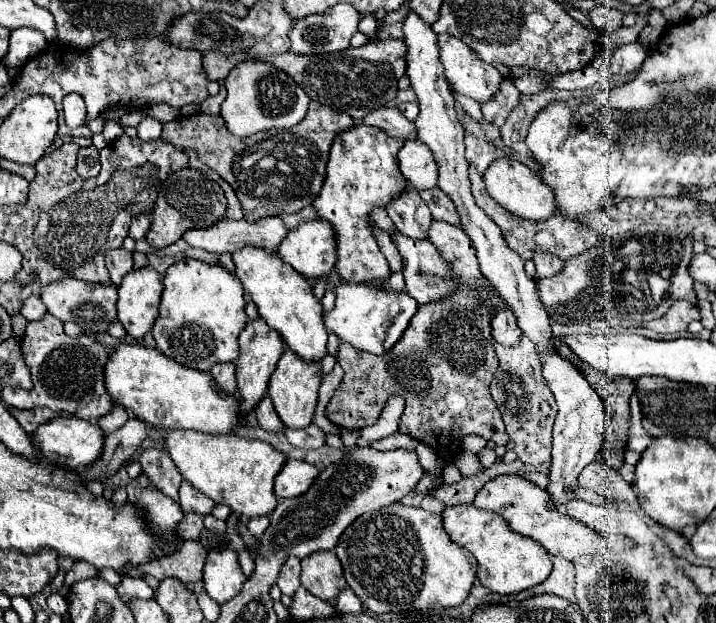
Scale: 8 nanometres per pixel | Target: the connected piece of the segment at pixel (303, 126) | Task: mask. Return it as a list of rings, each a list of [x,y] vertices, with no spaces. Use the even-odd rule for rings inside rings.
[[[311,101],[307,117],[289,129],[267,129],[249,137],[235,137],[229,133],[221,115],[197,113],[163,123],[161,139],[183,151],[195,149],[201,163],[219,173],[233,187],[245,219],[253,223],[267,215],[297,213],[315,201],[325,179],[333,137],[349,129],[351,123],[355,121],[347,113]]]

